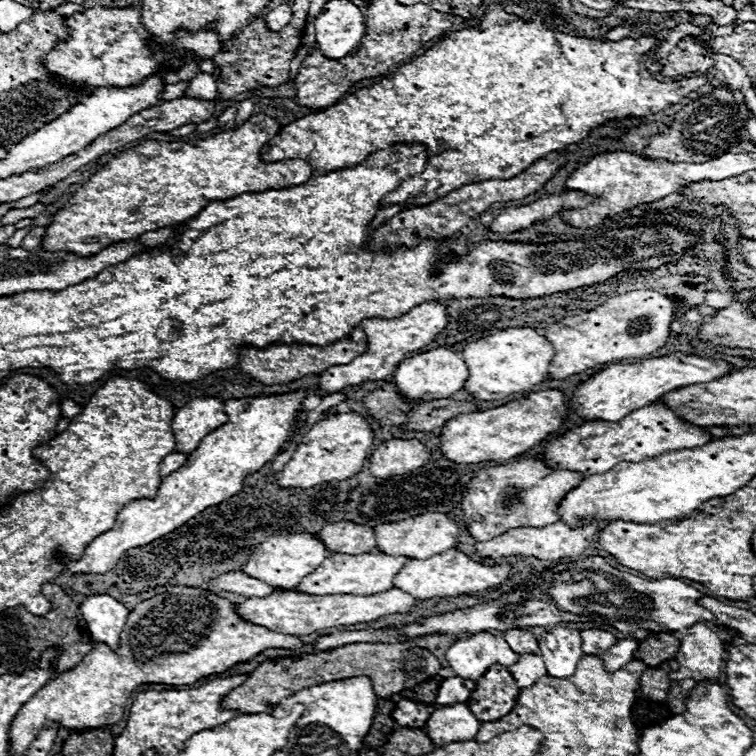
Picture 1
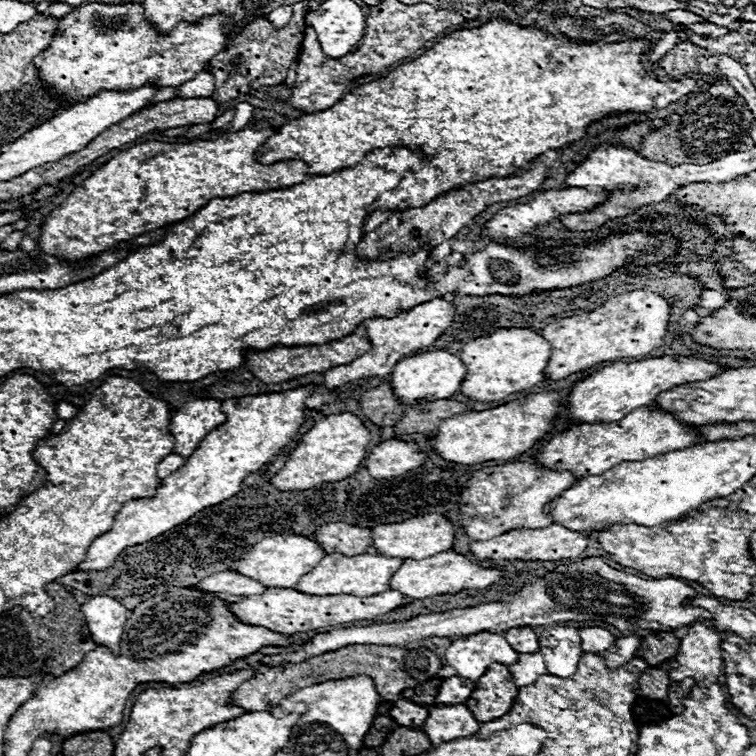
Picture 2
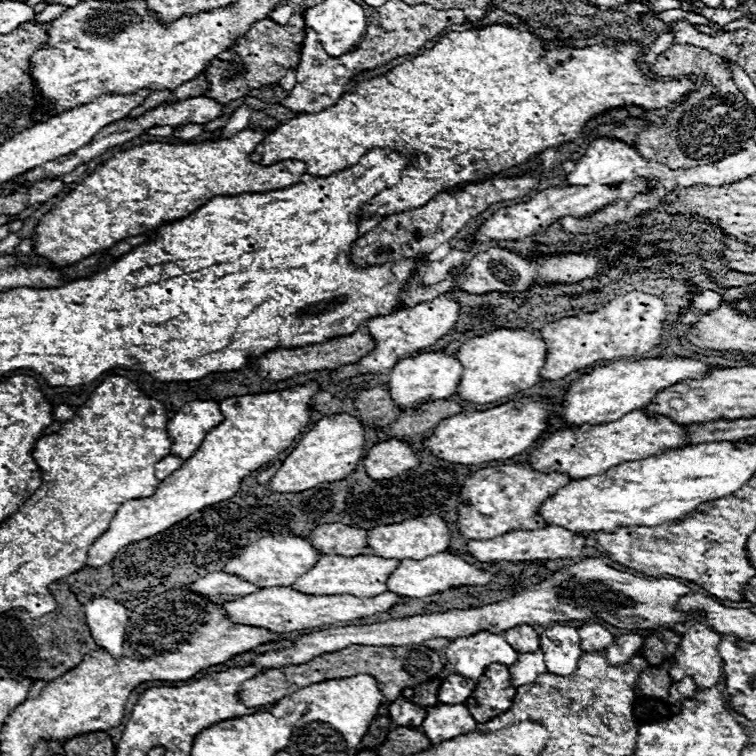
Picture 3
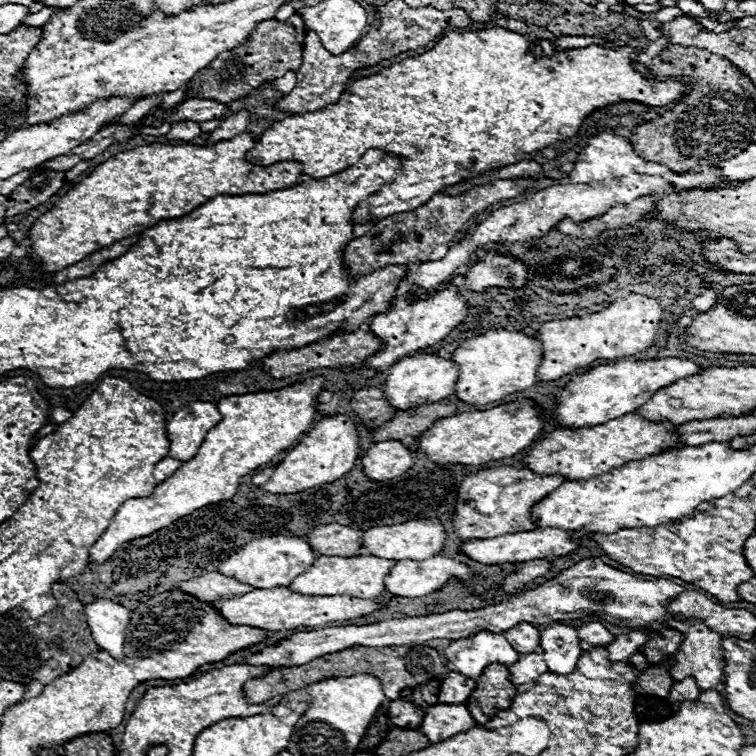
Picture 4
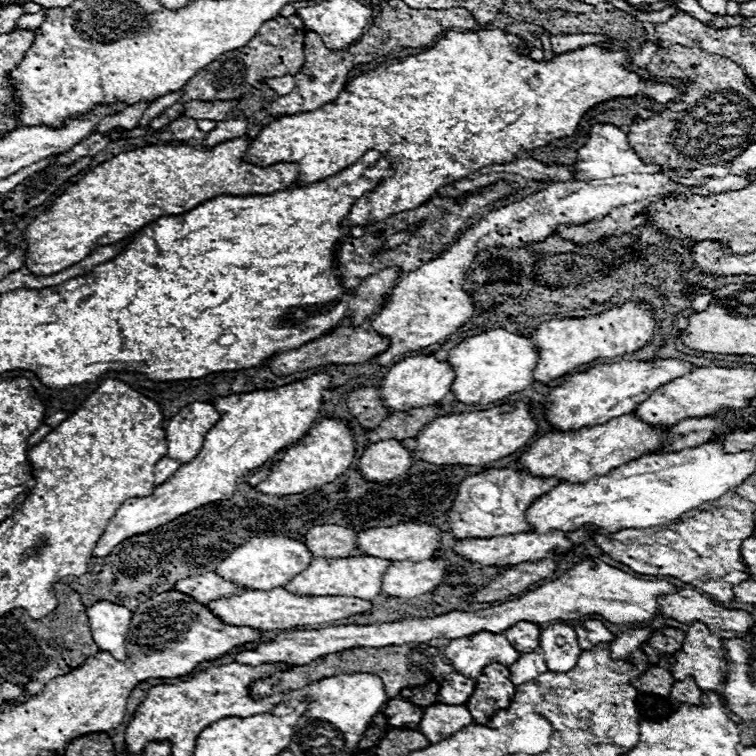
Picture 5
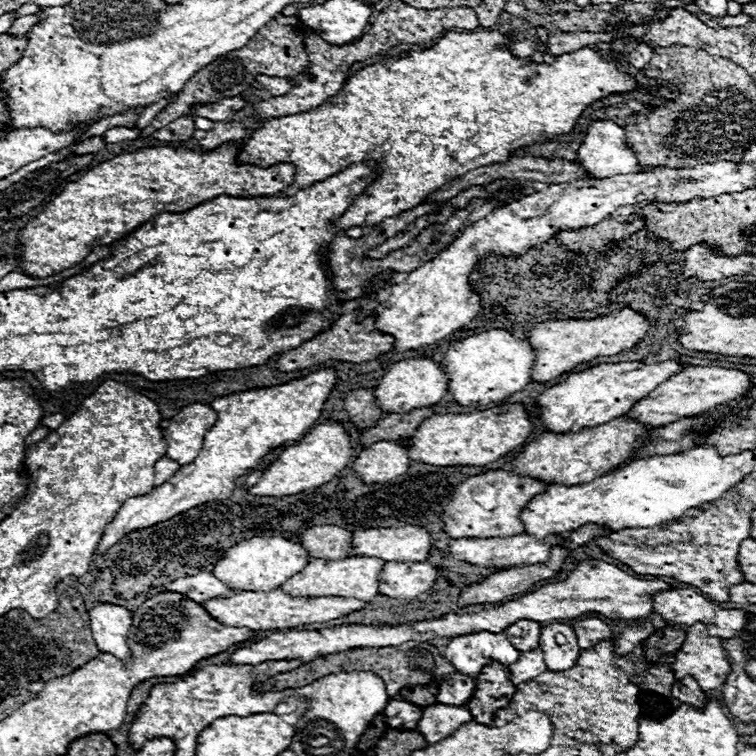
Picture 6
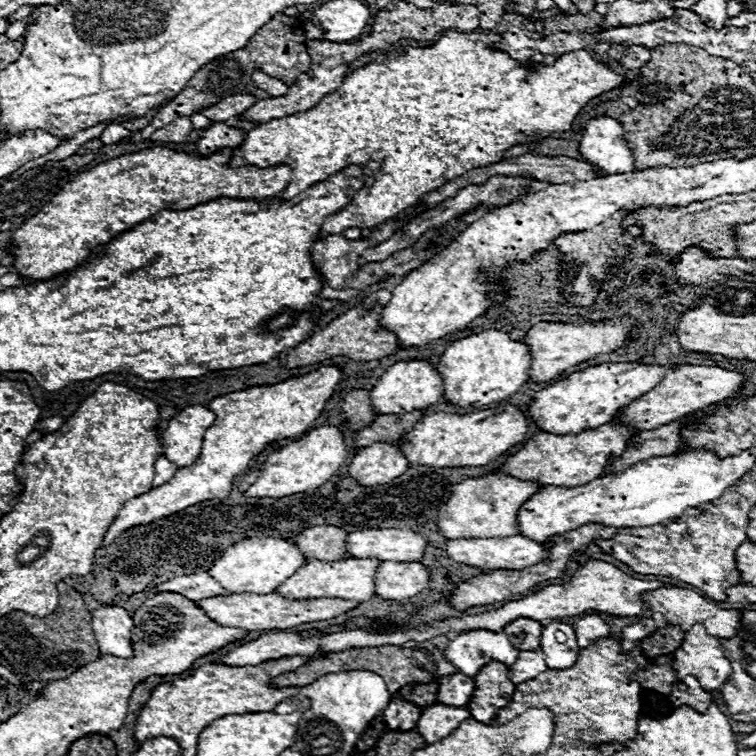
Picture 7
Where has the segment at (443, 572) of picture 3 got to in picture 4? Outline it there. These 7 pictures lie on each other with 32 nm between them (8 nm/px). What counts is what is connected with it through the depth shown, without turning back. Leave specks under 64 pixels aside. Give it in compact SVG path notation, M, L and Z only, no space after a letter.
M442 554L432 556L432 560L412 562L400 560L384 578L384 592L400 598L420 598L432 594L446 586L448 578L456 576L460 580L470 580L472 570L452 558Z

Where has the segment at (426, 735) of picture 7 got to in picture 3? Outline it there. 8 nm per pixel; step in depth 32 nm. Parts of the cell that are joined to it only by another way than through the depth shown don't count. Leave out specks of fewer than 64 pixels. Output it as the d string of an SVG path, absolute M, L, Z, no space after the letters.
M436 704L426 708L426 720L420 726L432 744L456 738L456 734L468 734L476 728L478 722L464 704Z

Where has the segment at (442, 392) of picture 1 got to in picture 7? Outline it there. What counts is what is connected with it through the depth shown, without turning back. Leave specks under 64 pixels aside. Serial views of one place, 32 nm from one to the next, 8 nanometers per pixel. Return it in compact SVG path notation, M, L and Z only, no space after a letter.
M426 360L396 362L394 366L388 368L386 374L378 378L378 382L370 390L372 408L380 414L402 414L402 412L424 410L428 406L438 404L440 400L442 400L442 376Z

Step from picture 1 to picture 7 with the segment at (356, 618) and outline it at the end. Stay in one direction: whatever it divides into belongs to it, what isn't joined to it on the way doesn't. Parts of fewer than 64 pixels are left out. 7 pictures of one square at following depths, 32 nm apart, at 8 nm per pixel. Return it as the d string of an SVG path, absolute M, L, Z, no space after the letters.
M234 594L234 596L214 596L198 600L196 606L216 624L242 628L242 630L286 630L304 622L330 620L342 612L356 608L360 602L354 600L284 600L282 596L272 594Z

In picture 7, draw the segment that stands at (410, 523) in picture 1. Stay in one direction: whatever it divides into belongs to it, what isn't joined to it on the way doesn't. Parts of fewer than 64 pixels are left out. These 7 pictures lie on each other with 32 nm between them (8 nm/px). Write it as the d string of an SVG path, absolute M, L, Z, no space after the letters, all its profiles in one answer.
M364 530L350 532L346 538L346 556L376 558L382 562L420 562L426 536L412 530Z

